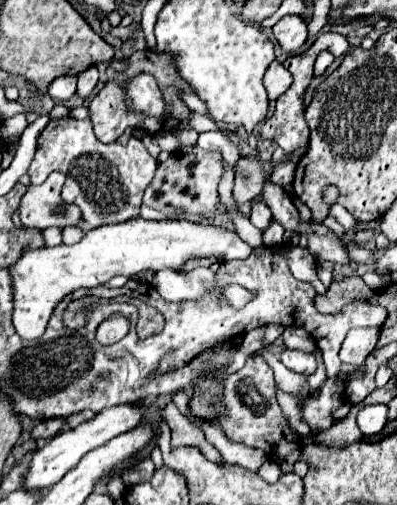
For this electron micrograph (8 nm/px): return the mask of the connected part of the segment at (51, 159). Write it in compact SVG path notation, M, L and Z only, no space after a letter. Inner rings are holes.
M71 116L49 120L45 130L37 138L37 152L29 166L31 184L41 184L51 172L67 174L63 186L63 202L77 204L81 210L81 228L93 230L105 224L127 222L129 218L139 218L141 198L145 186L153 180L157 162L147 154L143 142L135 136L123 146L119 142L103 144L95 138L91 120L75 120Z

